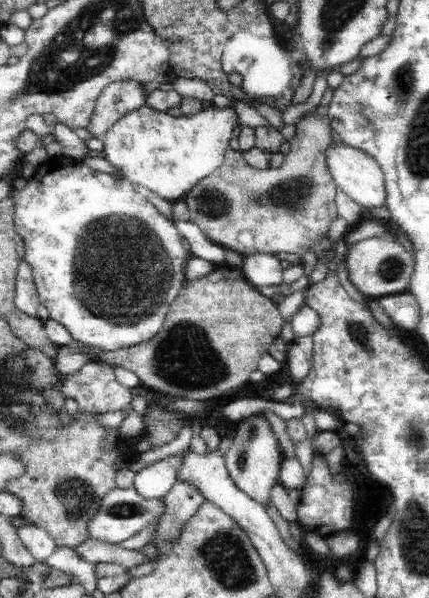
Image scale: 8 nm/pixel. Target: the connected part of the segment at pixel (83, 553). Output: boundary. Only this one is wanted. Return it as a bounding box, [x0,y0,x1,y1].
[70,537,150,569]

